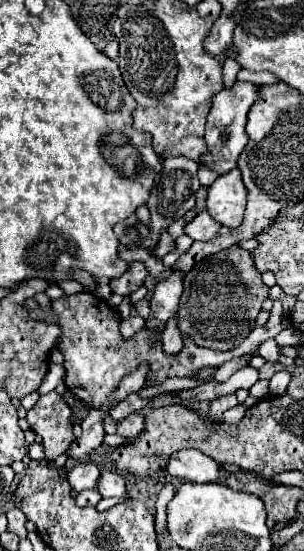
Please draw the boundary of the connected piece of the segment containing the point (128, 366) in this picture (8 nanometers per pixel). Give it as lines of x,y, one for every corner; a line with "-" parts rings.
83,291
77,295
65,295
61,299
55,299
55,301
51,301
49,311
43,311
35,299
27,299
23,303
23,307
27,309
27,313
33,321
45,321
45,323
59,325
61,337
59,337
57,349
65,357
65,363
63,363
65,385
87,407
103,405
103,399
107,399
107,393
111,393
111,389
115,389
115,385
119,385
119,377
131,373
131,369
135,369
135,365
139,365
139,361
149,361
149,365
151,365
151,375
147,375
147,385
159,385
165,379
175,377
175,375
187,377
187,375
193,375
197,369
219,367
221,363
225,363
233,357
251,355
253,351
257,351
257,347
263,341
273,339
283,330
281,326
283,308
281,302
276,300
273,303
267,327
255,327
251,331
251,335
237,349
221,353
221,351
213,351
213,349
197,347
193,341
185,339
183,351
175,357
169,357
161,349
161,341
153,341
153,337
151,337
151,333
147,333
147,329
141,329
133,337
125,339
119,333
117,309
113,309
105,299
99,299
93,293

